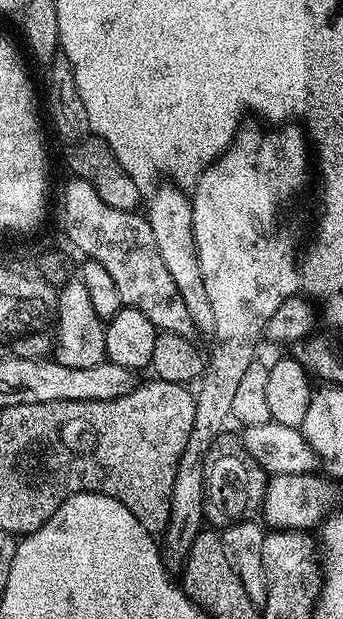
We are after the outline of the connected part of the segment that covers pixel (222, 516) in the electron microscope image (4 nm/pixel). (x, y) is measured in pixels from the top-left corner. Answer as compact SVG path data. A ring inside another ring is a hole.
M220 435L213 443L213 447L205 458L207 486L203 496L203 511L206 520L215 527L226 527L238 521L254 518L262 510L267 482L269 480L268 473L259 466L257 459L253 459L253 455L249 455L249 451L243 446L242 440L238 436L227 436Z

